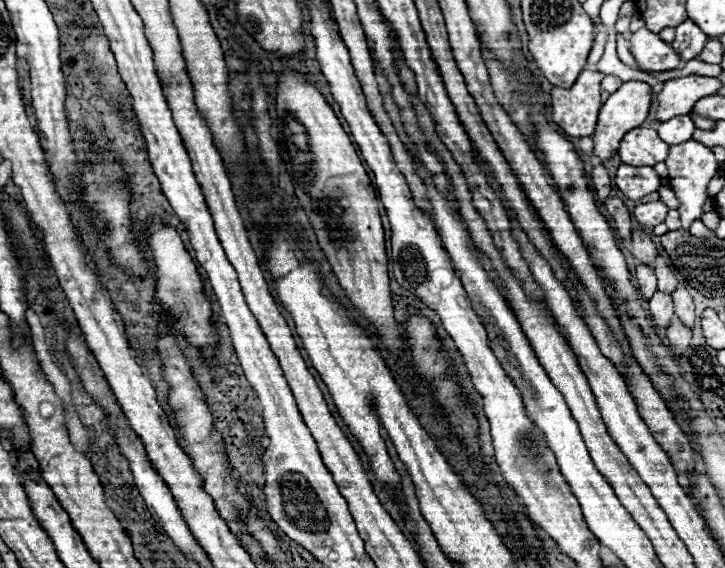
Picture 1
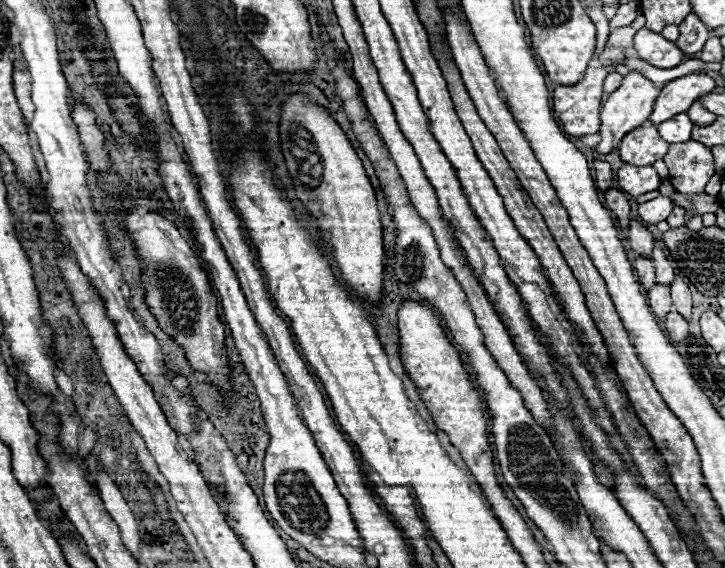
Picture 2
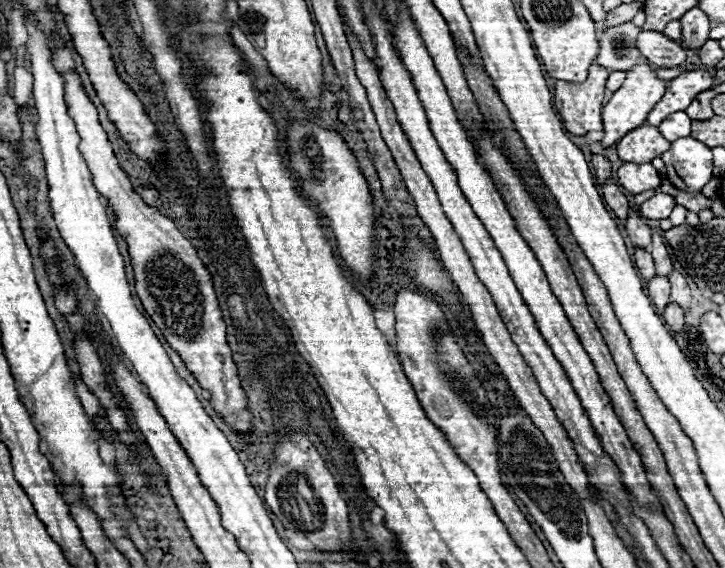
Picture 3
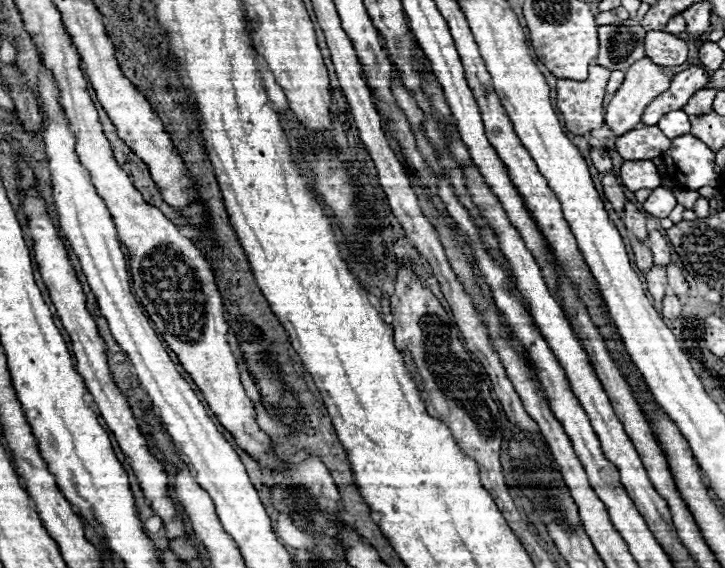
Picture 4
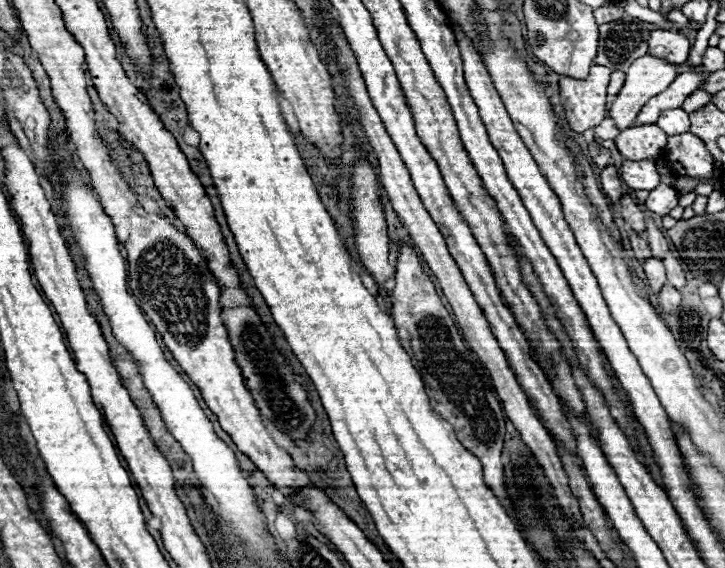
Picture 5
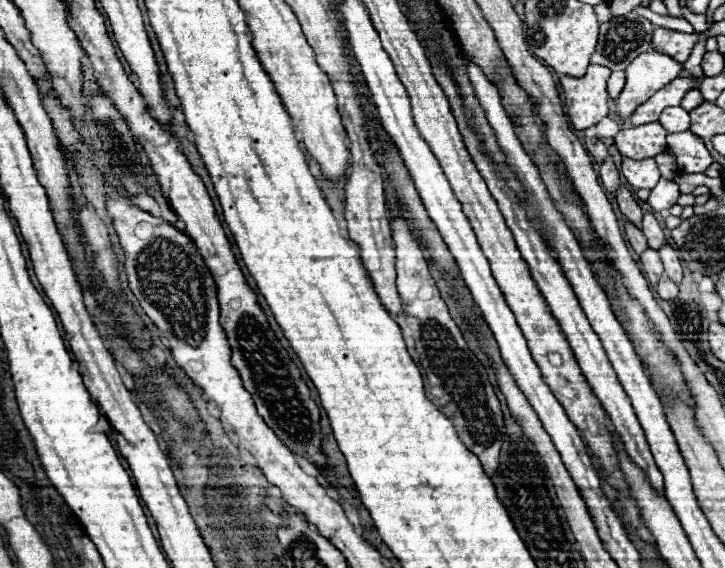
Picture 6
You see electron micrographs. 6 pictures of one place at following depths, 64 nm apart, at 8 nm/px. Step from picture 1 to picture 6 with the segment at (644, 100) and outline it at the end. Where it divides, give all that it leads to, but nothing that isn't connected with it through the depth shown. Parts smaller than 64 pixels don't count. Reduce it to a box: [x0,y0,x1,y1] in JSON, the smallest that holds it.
[616,50,680,122]

